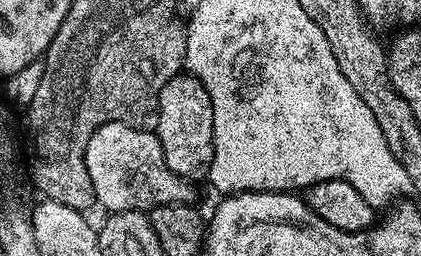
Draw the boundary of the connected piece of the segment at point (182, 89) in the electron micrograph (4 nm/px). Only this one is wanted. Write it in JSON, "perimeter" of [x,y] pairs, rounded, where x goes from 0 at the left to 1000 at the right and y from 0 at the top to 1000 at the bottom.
{"perimeter":[[[432,281],[387,328],[373,395],[368,520],[385,563],[387,625],[406,672],[466,703],[494,668],[506,621],[506,426],[501,375],[492,375],[492,344],[482,344],[473,309]]]}

